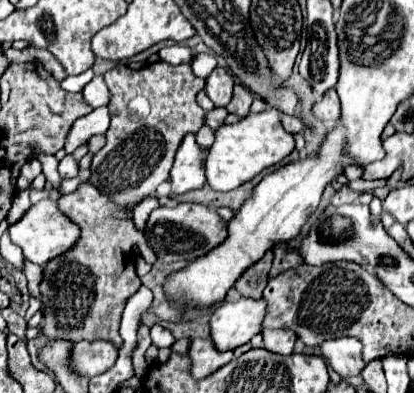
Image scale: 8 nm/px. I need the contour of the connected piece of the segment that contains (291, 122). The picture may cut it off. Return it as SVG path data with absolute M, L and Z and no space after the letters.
M283 114L281 117L281 122L285 131L287 131L288 133L299 133L301 135L304 134L304 125L299 117L293 117Z

